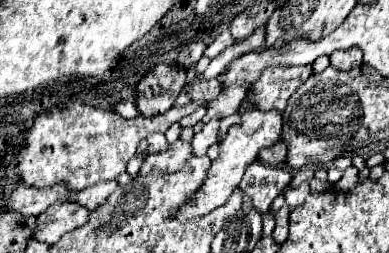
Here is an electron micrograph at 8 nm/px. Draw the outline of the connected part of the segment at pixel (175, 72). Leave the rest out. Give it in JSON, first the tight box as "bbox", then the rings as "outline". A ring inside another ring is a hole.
{"bbox":[137,63,187,117],"outline":[[[157,63],[139,83],[137,83],[137,109],[145,117],[161,115],[169,111],[179,95],[179,91],[187,85],[187,69],[173,63]]]}

